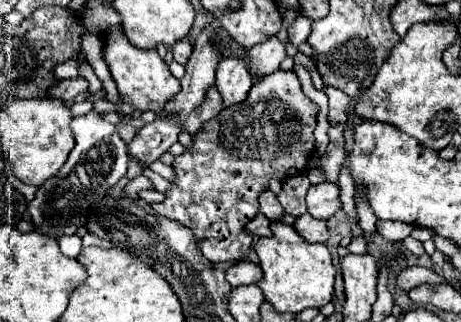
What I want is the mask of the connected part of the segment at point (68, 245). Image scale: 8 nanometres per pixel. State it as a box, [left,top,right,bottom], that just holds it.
[59,235,81,257]

